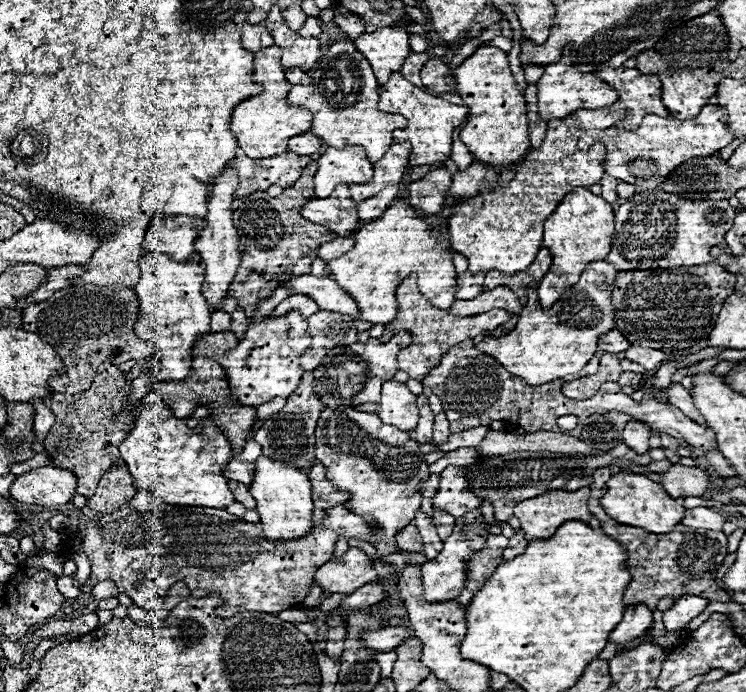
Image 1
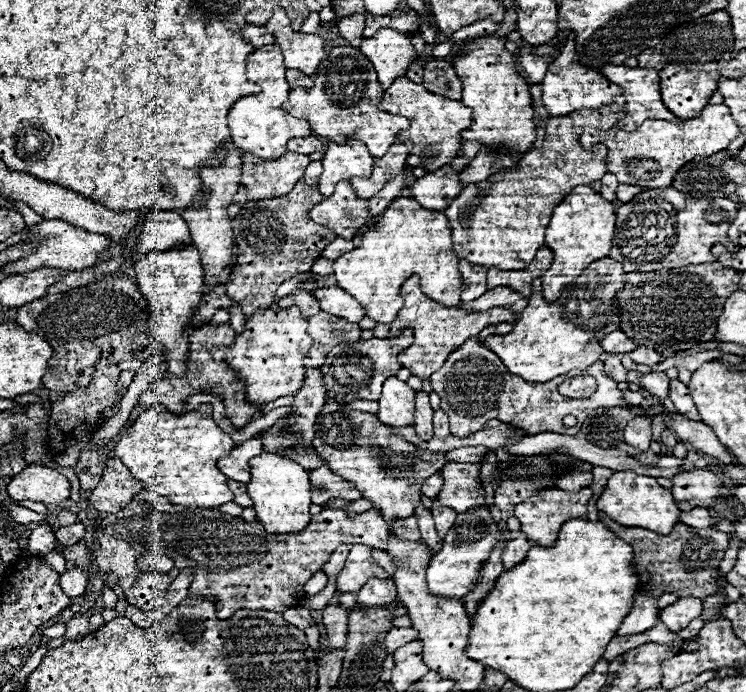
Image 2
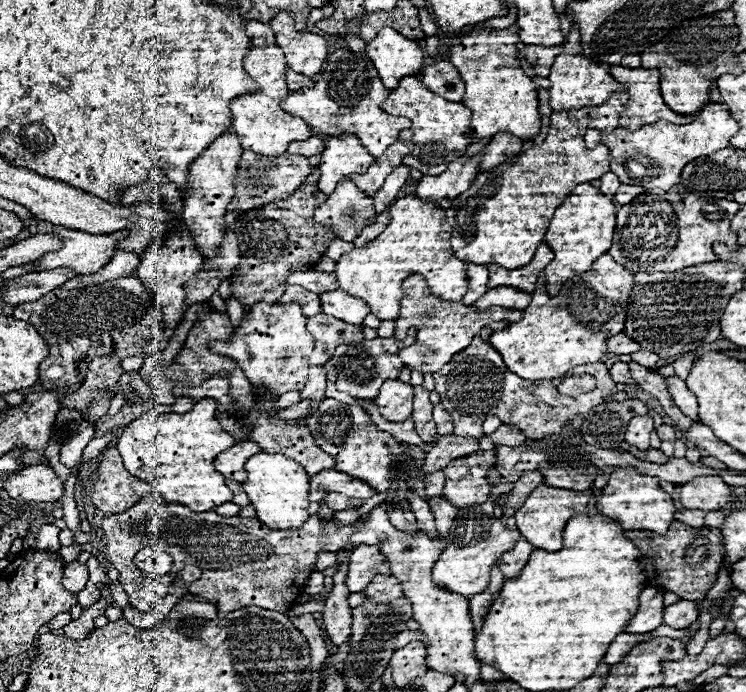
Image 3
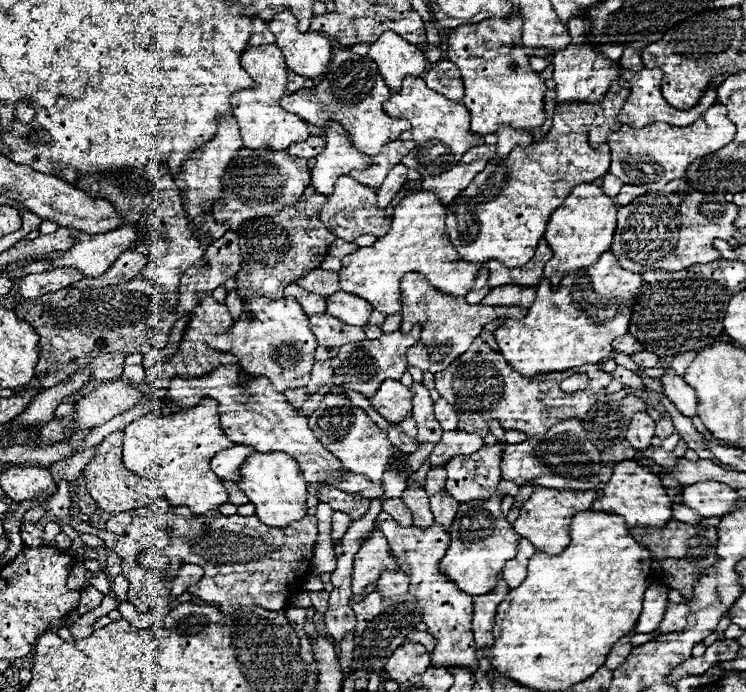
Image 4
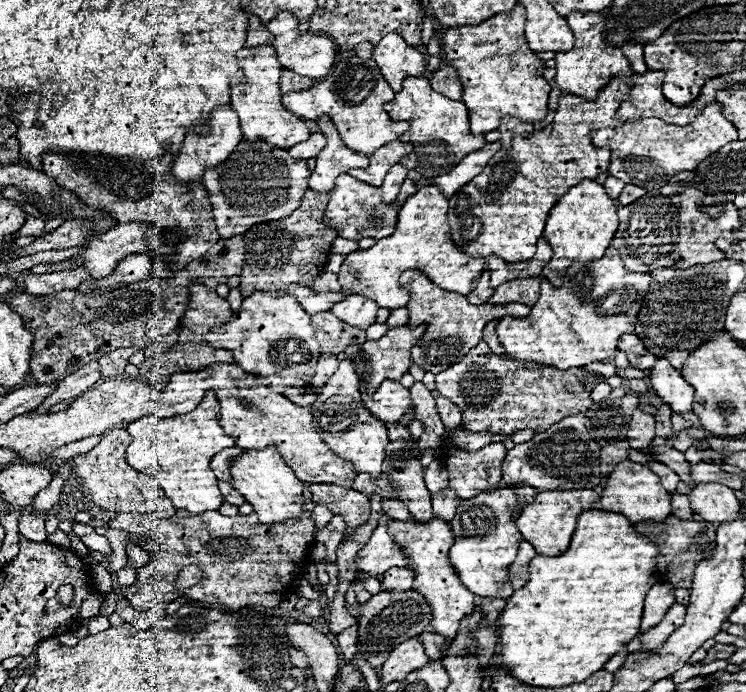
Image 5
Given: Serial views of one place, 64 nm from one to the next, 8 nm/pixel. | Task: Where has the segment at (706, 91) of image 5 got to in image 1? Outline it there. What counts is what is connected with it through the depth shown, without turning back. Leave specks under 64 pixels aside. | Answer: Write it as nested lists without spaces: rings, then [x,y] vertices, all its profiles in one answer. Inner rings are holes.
[[[606,67],[594,73],[610,86],[616,86],[620,102],[626,106],[626,118],[622,128],[634,130],[640,126],[644,114],[660,114],[662,118],[670,116],[660,98],[660,80],[656,74],[642,74],[636,68]]]

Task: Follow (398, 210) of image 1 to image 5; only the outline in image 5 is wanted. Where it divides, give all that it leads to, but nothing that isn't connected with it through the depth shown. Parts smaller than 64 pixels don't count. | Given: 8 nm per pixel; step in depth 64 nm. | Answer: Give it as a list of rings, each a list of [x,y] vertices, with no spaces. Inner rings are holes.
[[[422,186],[402,204],[394,234],[378,240],[368,250],[348,254],[338,272],[338,280],[342,290],[366,296],[380,308],[396,310],[404,308],[410,296],[410,290],[400,286],[398,278],[402,276],[402,272],[418,268],[440,288],[468,296],[476,288],[476,282],[484,272],[484,262],[484,258],[470,258],[452,242],[448,226],[448,198],[444,198],[444,194],[436,190],[436,186]]]

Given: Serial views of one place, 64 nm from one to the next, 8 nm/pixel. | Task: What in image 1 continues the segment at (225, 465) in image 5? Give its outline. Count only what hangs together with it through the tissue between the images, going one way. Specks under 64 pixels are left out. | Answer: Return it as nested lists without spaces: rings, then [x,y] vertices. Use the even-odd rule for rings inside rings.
[[[248,440],[244,450],[240,454],[234,454],[228,460],[228,464],[224,466],[224,476],[228,480],[236,480],[236,482],[242,482],[242,484],[250,486],[252,474],[254,474],[254,462],[260,454],[262,454],[260,444],[256,444],[254,440]]]

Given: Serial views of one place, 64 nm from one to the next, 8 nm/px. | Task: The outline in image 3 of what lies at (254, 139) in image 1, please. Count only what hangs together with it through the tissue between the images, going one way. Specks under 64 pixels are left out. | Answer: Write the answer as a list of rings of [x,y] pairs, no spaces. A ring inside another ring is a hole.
[[[278,46],[250,48],[248,54],[244,56],[244,70],[262,88],[254,94],[240,94],[230,104],[232,126],[236,128],[236,134],[240,138],[242,148],[264,154],[264,156],[280,156],[288,150],[290,142],[306,140],[312,134],[308,124],[302,118],[286,114],[280,108],[280,100],[284,100],[288,96],[288,88],[286,88],[286,70],[288,70],[288,66],[284,62],[284,52]]]

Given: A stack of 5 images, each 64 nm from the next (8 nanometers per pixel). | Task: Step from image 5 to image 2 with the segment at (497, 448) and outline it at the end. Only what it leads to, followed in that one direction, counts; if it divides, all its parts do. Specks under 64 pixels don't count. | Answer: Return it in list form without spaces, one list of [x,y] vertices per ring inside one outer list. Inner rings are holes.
[[[448,462],[442,468],[444,486],[442,492],[438,494],[438,500],[456,512],[470,510],[472,506],[482,506],[486,492],[482,490],[480,484],[480,468],[482,462],[474,464]]]

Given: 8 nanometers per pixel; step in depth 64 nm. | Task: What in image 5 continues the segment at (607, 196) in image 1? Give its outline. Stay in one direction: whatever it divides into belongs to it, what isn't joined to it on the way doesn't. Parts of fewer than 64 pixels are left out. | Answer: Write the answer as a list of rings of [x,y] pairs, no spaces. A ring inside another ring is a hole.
[[[608,176],[608,180],[606,180],[606,184],[604,184],[604,188],[606,188],[606,192],[608,192],[608,196],[616,200],[616,198],[620,196],[620,190],[624,188],[624,182],[620,182],[620,178],[612,178],[612,176]]]

